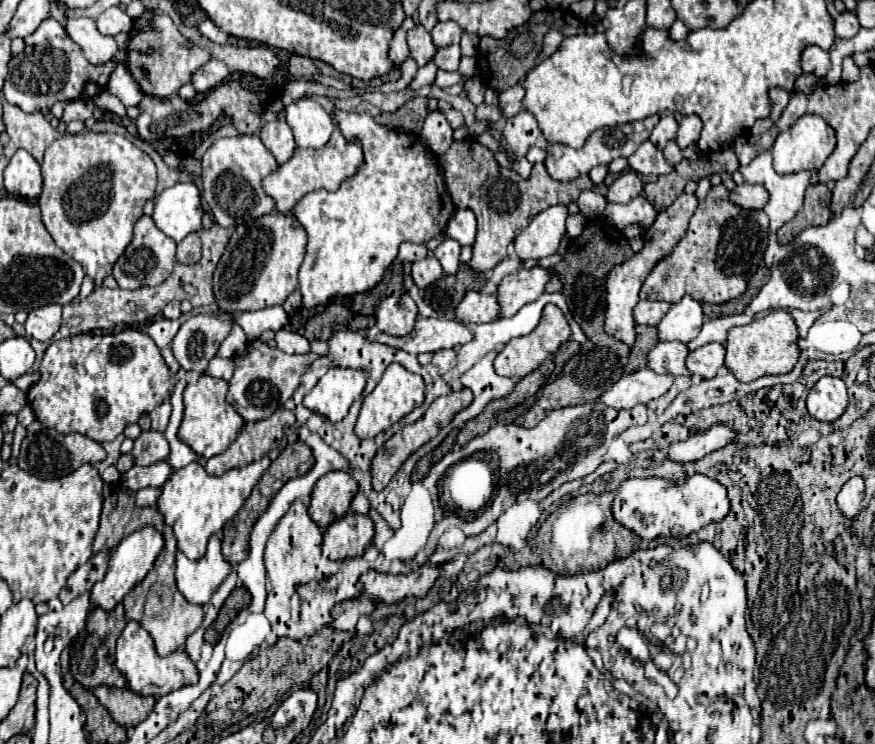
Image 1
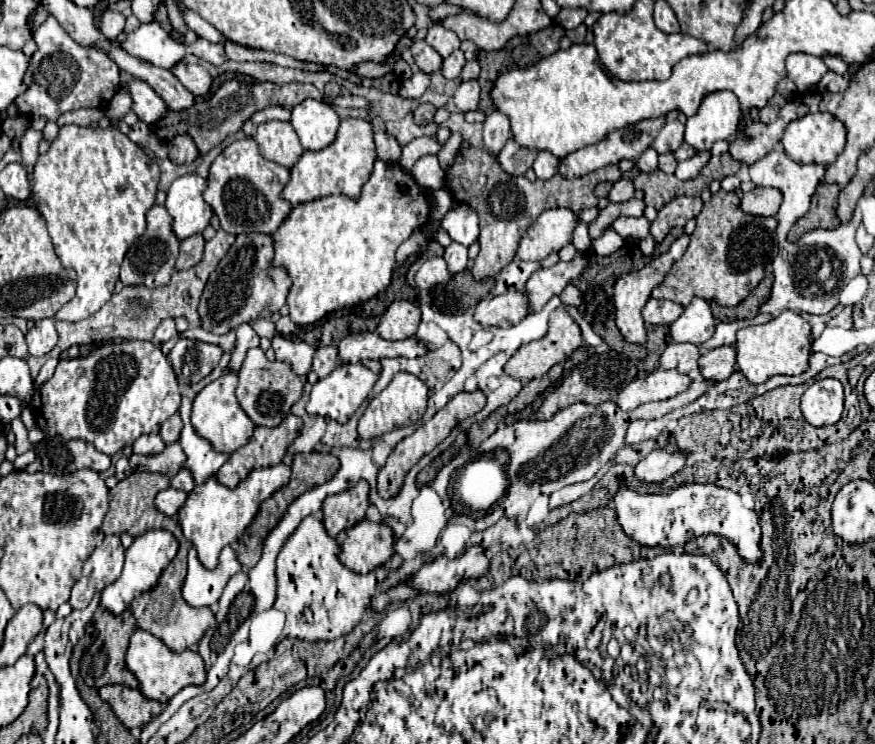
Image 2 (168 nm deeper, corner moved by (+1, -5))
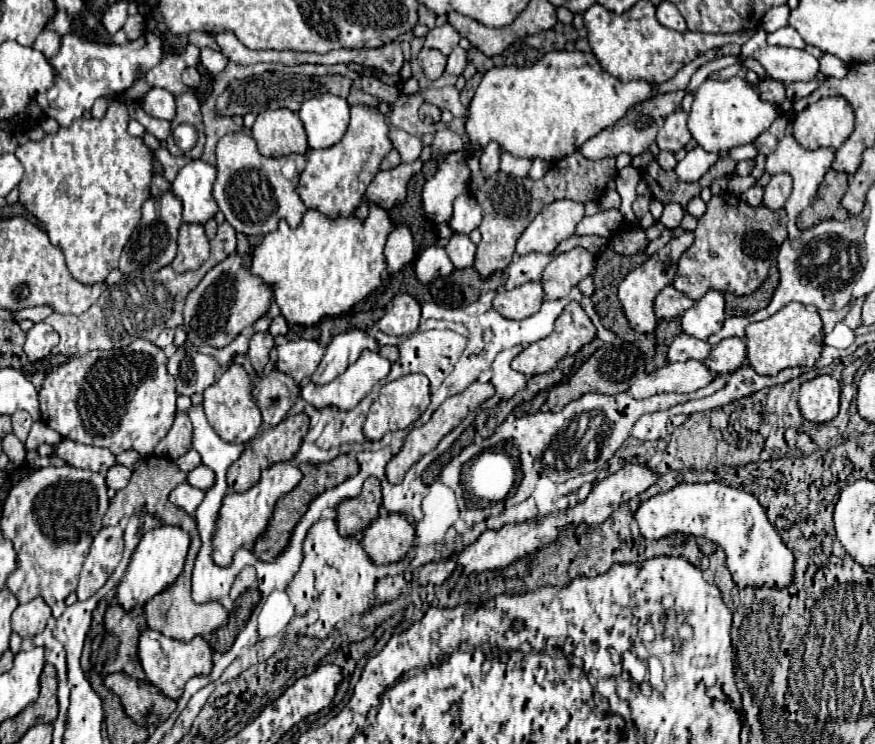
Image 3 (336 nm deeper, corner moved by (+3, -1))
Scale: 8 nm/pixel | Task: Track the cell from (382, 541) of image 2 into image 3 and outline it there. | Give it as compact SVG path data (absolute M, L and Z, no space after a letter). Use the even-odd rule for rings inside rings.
M385 514L363 530L361 546L373 564L391 564L405 558L413 538L413 526L401 514Z

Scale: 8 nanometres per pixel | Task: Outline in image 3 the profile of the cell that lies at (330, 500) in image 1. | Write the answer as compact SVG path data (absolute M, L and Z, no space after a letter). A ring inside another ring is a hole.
M367 478L357 498L341 500L337 506L337 530L341 536L361 534L365 526L377 518L381 506L381 484L377 478Z

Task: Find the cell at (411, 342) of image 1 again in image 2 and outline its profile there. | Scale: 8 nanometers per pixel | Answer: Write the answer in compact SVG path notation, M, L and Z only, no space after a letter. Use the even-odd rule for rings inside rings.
M359 332L359 334L347 334L339 342L339 360L343 364L349 362L361 362L361 360L381 360L381 358L393 358L393 356L407 356L415 358L427 352L425 346L417 342L417 338L407 338L399 342L391 342L381 338L377 332Z

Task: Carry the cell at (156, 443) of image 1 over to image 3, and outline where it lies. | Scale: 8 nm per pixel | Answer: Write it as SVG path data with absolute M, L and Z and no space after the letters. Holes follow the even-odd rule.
M187 450L183 456L175 458L173 462L175 462L175 466L177 466L179 470L189 472L189 470L193 470L195 466L199 466L199 464L201 464L201 458L199 458L199 454L197 454L195 450Z

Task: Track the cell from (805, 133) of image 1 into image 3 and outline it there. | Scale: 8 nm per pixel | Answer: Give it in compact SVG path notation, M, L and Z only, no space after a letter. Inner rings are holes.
M821 98L797 114L793 122L795 140L807 148L837 150L853 132L853 110L845 98Z

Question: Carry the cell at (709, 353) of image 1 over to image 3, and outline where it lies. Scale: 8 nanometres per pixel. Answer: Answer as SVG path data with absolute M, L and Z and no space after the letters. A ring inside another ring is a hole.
M725 338L711 348L703 364L713 374L731 374L745 360L745 342L741 338Z

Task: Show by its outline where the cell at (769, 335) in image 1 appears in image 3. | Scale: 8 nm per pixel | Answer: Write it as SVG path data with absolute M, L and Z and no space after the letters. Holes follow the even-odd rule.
M791 302L767 320L749 324L745 328L745 338L749 366L761 376L773 376L793 366L813 368L823 346L823 324L817 310L807 308L799 302Z

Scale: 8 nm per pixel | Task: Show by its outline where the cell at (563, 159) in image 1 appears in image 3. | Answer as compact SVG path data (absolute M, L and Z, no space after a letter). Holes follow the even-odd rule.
M669 92L669 94L661 94L661 96L655 96L651 100L645 100L643 104L637 104L633 110L629 110L625 114L625 118L621 118L617 124L613 124L611 128L605 128L603 132L599 132L597 136L589 138L581 148L579 152L591 160L591 162L597 162L601 158L607 158L607 156L617 156L621 152L629 154L629 156L637 156L641 152L645 152L653 142L655 142L655 136L659 132L659 128L663 126L663 118L667 118L669 114L673 114L681 100L683 100L683 94L685 92Z

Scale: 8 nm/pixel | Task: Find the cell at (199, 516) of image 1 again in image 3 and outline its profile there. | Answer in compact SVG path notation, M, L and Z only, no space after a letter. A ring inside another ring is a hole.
M277 462L273 466L269 466L267 470L263 470L261 480L251 486L245 492L227 492L221 508L219 508L219 518L215 522L215 532L211 536L211 558L217 566L229 566L233 552L241 546L251 548L255 538L265 530L273 506L275 502L287 494L289 490L293 490L297 486L297 482L303 478L303 474L299 472L299 468L293 462Z

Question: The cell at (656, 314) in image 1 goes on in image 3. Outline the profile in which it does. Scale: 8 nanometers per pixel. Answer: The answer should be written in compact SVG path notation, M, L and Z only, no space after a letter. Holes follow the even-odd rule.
M665 286L655 302L653 302L653 310L657 314L657 318L665 318L665 320L671 320L671 318L677 318L681 316L685 310L689 310L691 306L695 304L695 300L687 298L685 294L677 292L673 286Z

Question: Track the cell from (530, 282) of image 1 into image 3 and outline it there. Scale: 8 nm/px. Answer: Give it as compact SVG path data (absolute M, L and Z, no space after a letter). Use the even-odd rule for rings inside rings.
M573 248L555 256L543 270L541 284L545 300L565 298L573 286L595 270L595 256L585 248Z

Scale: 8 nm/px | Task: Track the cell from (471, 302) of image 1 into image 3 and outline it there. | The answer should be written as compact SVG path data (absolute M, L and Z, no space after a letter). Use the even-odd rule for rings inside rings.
M527 282L513 290L499 292L493 300L493 310L509 320L523 320L541 308L543 290L541 282Z

